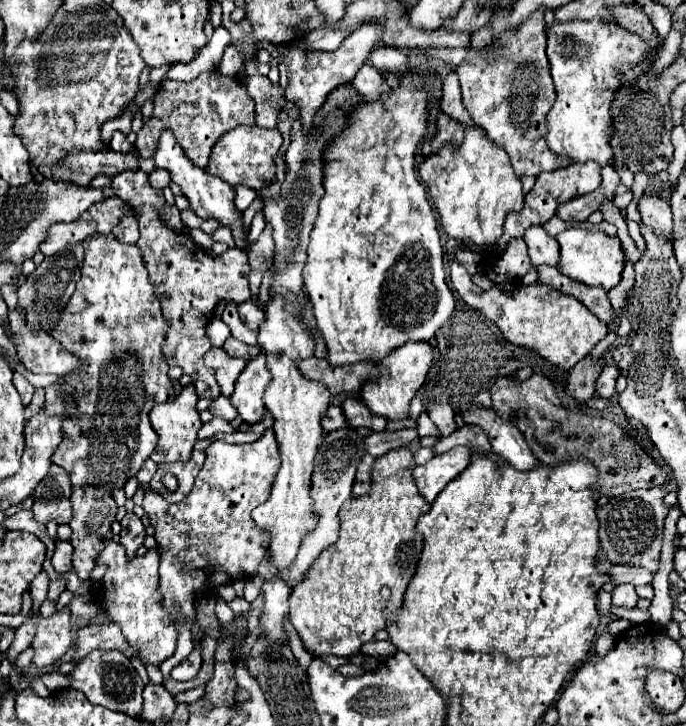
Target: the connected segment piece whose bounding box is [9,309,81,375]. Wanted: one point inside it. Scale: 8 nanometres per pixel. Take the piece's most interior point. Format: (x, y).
(39, 352)

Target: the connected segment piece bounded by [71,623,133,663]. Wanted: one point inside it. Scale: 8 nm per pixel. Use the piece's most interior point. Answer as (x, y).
(105, 637)

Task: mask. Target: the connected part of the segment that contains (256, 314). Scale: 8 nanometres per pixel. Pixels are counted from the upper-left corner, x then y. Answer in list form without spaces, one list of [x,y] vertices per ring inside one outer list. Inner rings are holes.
[[[249,299],[249,301],[243,301],[241,305],[239,305],[239,317],[241,317],[241,321],[249,327],[249,329],[253,329],[253,331],[257,331],[259,329],[259,323],[263,321],[263,309],[253,301],[253,299]]]

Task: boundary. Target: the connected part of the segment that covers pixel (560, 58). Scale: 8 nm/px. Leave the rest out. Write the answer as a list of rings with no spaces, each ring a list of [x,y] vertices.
[[[567,21],[553,23],[547,29],[547,57],[551,65],[551,75],[557,91],[557,99],[547,113],[547,145],[555,155],[563,155],[571,159],[571,163],[587,163],[595,161],[599,167],[605,167],[613,159],[613,151],[609,147],[609,127],[611,127],[611,101],[615,91],[631,79],[637,79],[643,73],[643,57],[657,47],[657,37],[651,43],[645,43],[639,35],[629,33],[617,23],[603,21]]]

